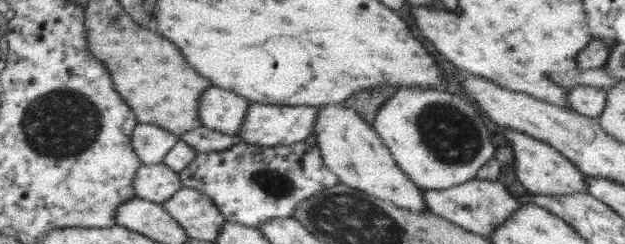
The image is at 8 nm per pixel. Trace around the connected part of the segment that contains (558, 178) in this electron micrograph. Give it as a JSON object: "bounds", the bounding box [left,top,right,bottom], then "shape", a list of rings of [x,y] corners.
{"bounds":[502,128,587,198],"shape":[[[507,128],[502,131],[502,136],[512,148],[517,181],[529,194],[555,196],[556,198],[564,195],[587,194],[587,177],[553,147],[529,135]]]}

